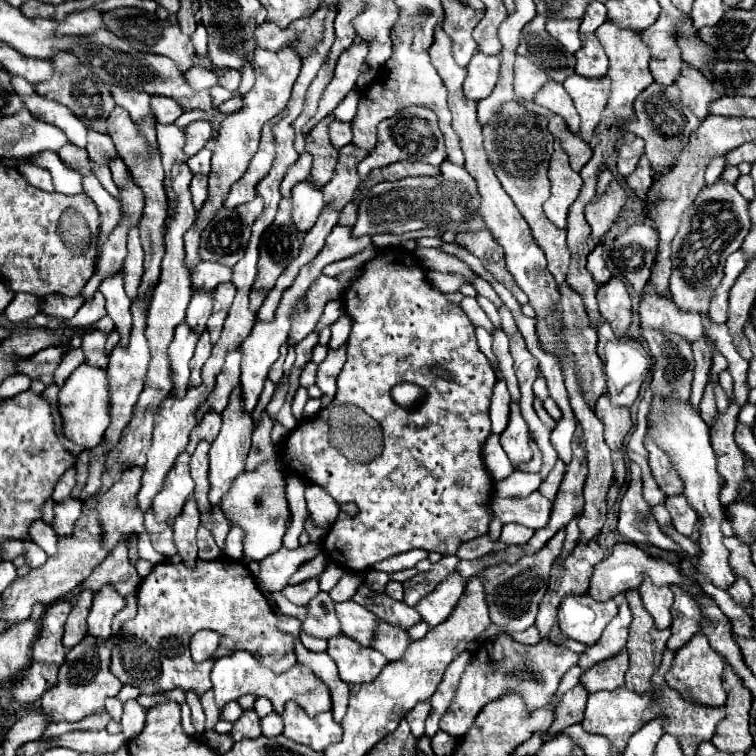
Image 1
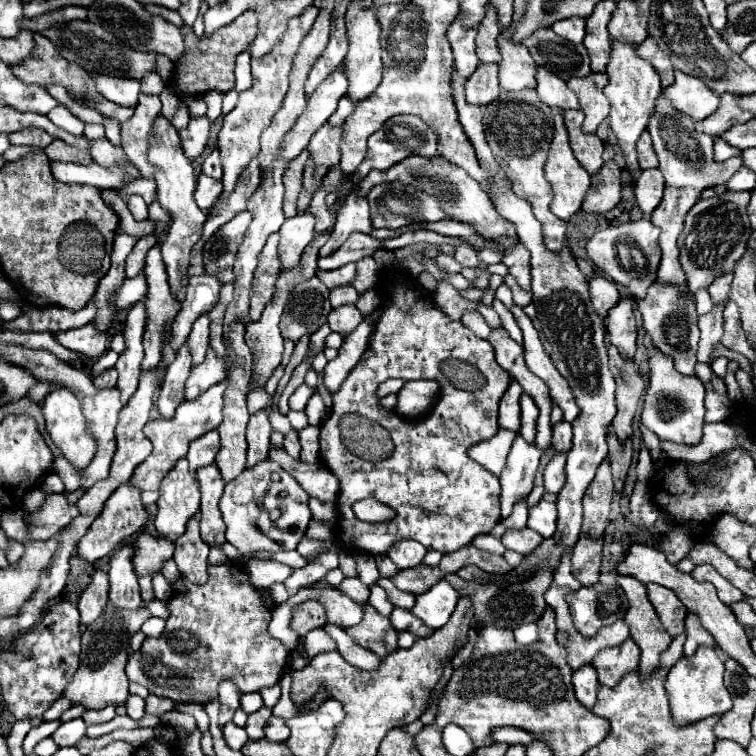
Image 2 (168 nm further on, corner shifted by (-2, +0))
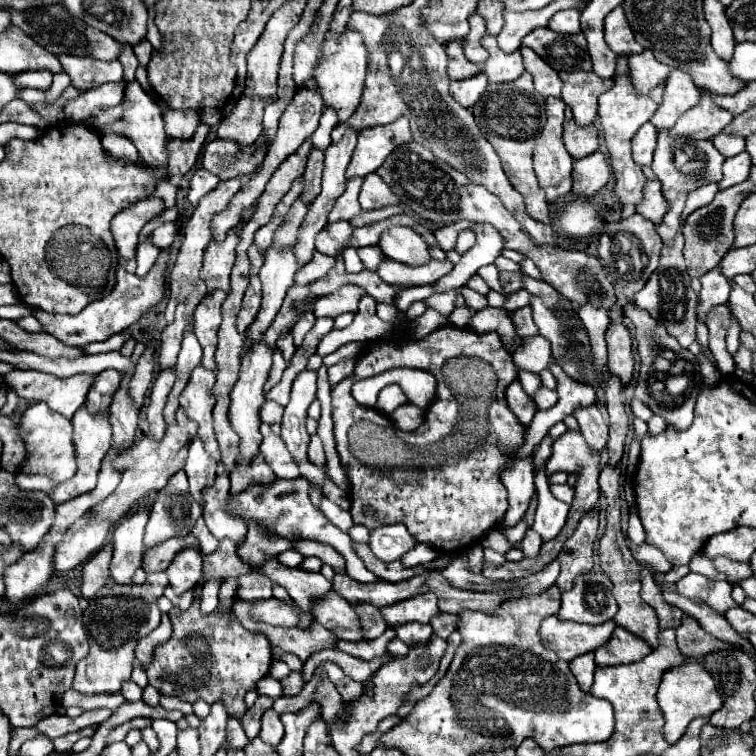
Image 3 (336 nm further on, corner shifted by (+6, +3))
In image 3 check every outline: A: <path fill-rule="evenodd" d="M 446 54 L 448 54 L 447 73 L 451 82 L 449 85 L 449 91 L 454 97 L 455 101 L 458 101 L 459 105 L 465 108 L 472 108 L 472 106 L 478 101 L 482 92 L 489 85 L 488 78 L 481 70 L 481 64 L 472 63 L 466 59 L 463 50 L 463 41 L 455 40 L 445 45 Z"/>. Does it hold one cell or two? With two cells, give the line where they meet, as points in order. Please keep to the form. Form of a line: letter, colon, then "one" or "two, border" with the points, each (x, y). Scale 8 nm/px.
A: two, border (481, 72), (469, 77), (451, 80)

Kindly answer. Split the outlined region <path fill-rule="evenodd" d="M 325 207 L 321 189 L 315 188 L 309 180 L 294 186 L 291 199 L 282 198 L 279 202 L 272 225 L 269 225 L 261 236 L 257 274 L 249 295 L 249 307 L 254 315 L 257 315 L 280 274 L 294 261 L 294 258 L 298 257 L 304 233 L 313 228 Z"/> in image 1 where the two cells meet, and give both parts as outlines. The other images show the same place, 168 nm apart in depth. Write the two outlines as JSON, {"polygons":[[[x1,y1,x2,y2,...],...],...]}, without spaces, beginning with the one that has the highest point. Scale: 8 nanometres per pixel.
{"polygons":[[[309,180,294,186,291,194,291,218,300,233,308,232,316,224,320,213,326,207,321,189,315,188]],[[282,198,272,225,269,225,269,228,261,236,257,274,249,295,249,307,254,315,257,315,268,293,276,285,276,280,280,274,294,261,294,258,298,257,300,252,304,234,296,230,292,222,291,210,292,199]]]}

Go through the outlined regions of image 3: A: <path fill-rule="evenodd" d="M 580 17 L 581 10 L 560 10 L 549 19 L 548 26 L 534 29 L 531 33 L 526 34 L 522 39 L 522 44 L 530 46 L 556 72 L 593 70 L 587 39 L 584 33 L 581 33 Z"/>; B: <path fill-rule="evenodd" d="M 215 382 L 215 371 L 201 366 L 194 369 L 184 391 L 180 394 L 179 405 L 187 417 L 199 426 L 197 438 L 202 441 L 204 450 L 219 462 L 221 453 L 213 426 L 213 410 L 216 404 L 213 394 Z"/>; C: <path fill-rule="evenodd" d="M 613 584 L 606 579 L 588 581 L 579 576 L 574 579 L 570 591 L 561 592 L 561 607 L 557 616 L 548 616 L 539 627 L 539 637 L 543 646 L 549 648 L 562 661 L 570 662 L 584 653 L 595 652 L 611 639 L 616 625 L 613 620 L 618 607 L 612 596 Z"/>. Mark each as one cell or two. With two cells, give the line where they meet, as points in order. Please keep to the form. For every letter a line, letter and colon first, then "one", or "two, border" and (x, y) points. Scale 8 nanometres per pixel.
A: two, border (546, 26), (562, 33), (573, 34), (580, 32)
B: one
C: two, border (557, 615), (562, 620), (579, 623), (599, 624), (606, 620), (612, 620)

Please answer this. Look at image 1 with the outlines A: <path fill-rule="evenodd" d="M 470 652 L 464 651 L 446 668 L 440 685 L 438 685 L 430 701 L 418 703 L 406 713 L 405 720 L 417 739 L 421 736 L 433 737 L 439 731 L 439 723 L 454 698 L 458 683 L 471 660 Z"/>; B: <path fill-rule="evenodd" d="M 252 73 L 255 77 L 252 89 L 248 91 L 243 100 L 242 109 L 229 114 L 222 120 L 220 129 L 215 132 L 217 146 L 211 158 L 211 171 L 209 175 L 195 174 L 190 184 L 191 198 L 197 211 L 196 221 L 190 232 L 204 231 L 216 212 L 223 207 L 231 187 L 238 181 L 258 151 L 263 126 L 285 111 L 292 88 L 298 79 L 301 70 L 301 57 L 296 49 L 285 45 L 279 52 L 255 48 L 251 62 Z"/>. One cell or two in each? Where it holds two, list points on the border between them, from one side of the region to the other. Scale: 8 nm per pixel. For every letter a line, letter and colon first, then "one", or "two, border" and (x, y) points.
A: two, border (429, 701), (429, 711), (424, 720), (425, 734)
B: two, border (209, 175), (207, 197), (201, 208), (197, 211)

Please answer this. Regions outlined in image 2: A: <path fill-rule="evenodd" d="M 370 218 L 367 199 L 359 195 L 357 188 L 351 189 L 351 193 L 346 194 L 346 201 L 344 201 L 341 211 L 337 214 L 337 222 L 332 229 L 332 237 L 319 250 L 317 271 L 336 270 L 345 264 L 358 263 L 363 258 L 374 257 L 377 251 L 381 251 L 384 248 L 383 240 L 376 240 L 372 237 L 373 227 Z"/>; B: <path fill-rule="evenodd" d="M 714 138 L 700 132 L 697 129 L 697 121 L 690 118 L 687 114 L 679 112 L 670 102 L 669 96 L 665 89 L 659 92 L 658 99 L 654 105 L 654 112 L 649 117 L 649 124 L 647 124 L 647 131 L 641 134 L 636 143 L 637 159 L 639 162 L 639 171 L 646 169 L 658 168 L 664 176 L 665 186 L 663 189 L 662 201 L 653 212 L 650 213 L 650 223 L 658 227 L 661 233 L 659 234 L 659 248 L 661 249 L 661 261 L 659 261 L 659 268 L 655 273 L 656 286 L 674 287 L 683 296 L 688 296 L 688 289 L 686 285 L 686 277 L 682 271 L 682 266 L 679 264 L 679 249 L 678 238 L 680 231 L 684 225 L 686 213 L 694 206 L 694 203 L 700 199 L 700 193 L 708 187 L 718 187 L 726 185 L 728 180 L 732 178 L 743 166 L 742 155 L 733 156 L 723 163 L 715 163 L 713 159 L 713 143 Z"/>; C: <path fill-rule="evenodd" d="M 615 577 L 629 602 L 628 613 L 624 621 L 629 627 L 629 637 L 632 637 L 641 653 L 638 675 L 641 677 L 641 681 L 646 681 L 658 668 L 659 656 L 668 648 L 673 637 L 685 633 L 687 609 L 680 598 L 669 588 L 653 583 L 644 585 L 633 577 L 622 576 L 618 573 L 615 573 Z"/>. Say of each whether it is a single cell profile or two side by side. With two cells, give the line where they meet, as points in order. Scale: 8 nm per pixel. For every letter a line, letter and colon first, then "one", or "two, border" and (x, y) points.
A: two, border (370, 235), (355, 231), (335, 251), (326, 257), (319, 258)
B: two, border (647, 130), (656, 155), (658, 167)
C: two, border (645, 584), (647, 599), (653, 606), (657, 618), (672, 637)

